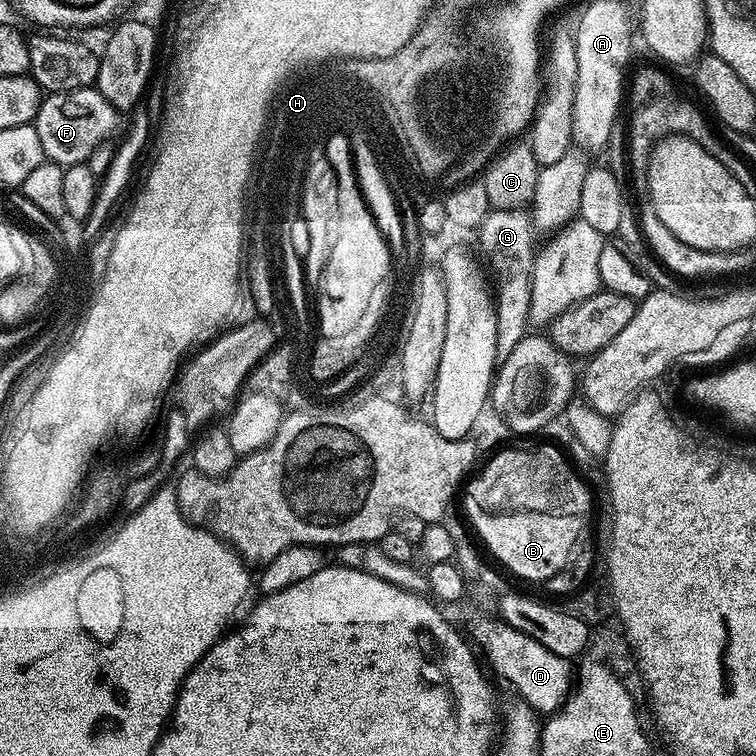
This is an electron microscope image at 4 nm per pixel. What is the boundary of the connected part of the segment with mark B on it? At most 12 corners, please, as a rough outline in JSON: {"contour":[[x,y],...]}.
{"contour":[[465,499],[467,523],[504,568],[545,582],[569,567],[576,520],[502,516]]}

